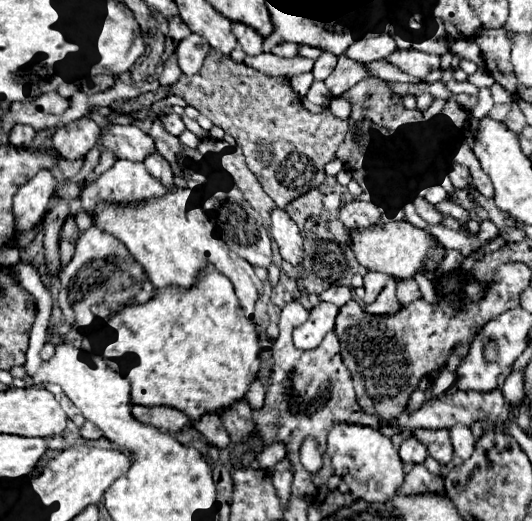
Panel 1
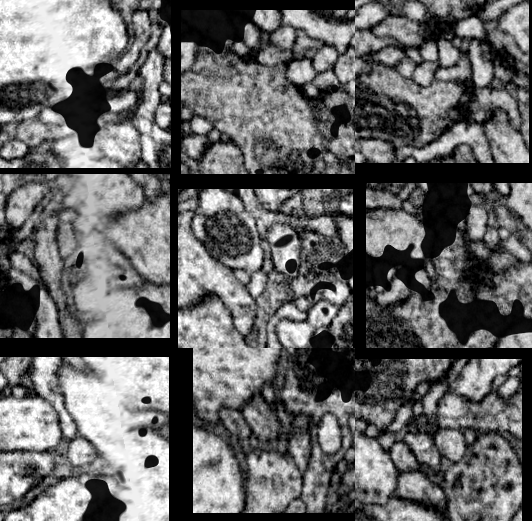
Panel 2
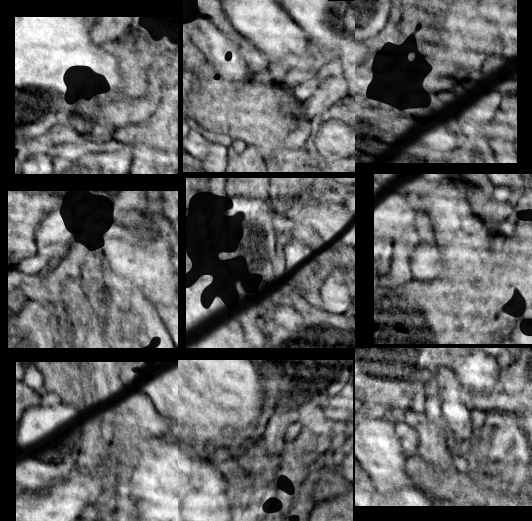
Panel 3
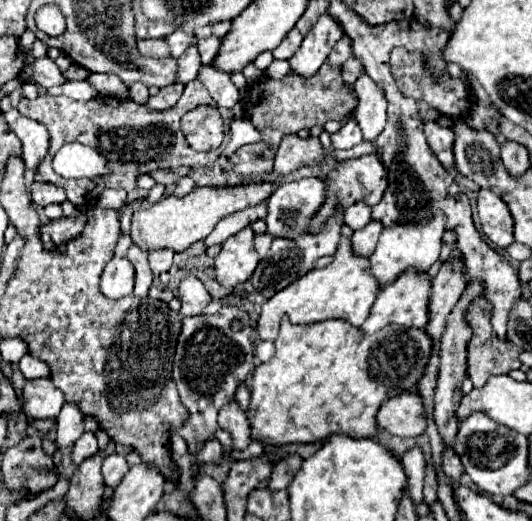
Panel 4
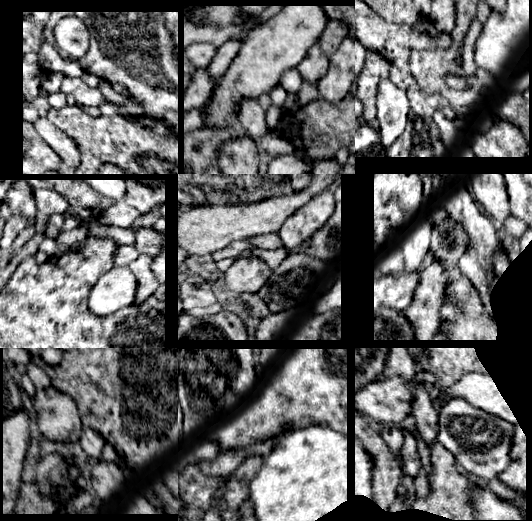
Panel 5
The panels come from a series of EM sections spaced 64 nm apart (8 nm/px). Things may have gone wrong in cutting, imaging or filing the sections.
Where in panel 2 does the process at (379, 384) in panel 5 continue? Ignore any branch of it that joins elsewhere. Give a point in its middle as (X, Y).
(143, 419)

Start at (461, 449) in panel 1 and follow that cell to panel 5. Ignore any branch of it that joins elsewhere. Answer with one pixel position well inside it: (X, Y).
(91, 444)

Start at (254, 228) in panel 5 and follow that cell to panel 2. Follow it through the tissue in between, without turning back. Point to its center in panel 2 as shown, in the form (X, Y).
(396, 237)

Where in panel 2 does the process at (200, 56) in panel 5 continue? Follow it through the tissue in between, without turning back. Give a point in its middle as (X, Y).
(368, 18)

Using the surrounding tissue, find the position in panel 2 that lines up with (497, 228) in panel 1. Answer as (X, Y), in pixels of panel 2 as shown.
(513, 230)

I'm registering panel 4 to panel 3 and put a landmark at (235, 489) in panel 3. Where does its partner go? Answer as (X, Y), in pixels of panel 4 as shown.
(286, 485)

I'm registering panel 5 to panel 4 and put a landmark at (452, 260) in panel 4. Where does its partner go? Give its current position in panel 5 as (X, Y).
(448, 235)

